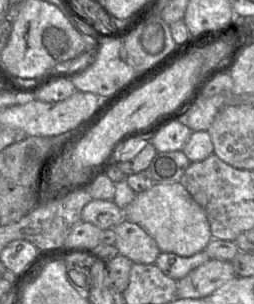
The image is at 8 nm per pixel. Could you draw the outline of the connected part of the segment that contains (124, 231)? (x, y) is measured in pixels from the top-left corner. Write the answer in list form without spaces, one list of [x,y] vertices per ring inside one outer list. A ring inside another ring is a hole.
[[[124,218],[114,228],[119,254],[133,263],[155,264],[161,253],[156,241],[138,224]]]

